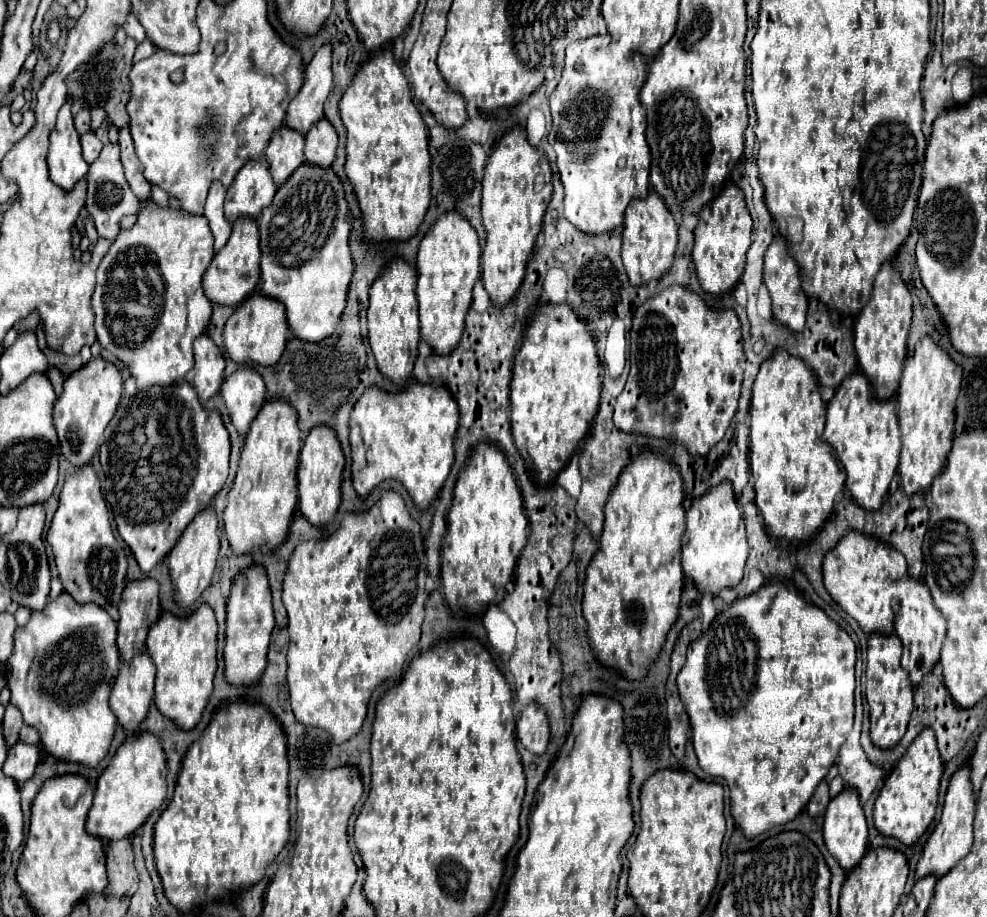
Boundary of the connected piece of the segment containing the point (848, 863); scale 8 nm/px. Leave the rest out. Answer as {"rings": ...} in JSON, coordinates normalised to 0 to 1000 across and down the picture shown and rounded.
{"rings":[[[855,860],[849,869],[845,869],[837,882],[835,889],[835,919],[841,928],[841,932],[851,939],[851,945],[859,952],[867,941],[877,932],[879,928],[879,904],[877,904],[877,891],[869,871],[869,865],[863,860]]]}

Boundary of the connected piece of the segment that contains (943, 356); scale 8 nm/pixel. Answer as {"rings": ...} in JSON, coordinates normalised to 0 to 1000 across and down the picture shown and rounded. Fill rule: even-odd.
{"rings":[[[942,368],[928,376],[926,387],[918,389],[910,424],[910,459],[914,472],[910,514],[912,531],[920,542],[942,535],[946,520],[958,509],[958,498],[967,479],[967,439],[973,429],[973,415],[973,400]]]}

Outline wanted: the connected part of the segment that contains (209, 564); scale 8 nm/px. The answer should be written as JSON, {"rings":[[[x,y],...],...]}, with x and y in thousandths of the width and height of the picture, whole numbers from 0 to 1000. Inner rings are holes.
{"rings":[[[209,553],[203,557],[195,570],[184,579],[182,588],[178,590],[176,599],[170,605],[170,621],[172,631],[176,636],[176,653],[180,660],[190,662],[195,660],[203,647],[213,638],[213,629],[219,621],[219,610],[223,601],[223,586],[221,586],[221,566],[215,553]]]}

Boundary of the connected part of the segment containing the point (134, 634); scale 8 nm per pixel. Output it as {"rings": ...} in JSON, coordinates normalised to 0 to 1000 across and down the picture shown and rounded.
{"rings":[[[134,634],[124,647],[120,660],[120,710],[122,716],[130,723],[136,714],[144,712],[150,686],[160,677],[162,651],[158,634]]]}

